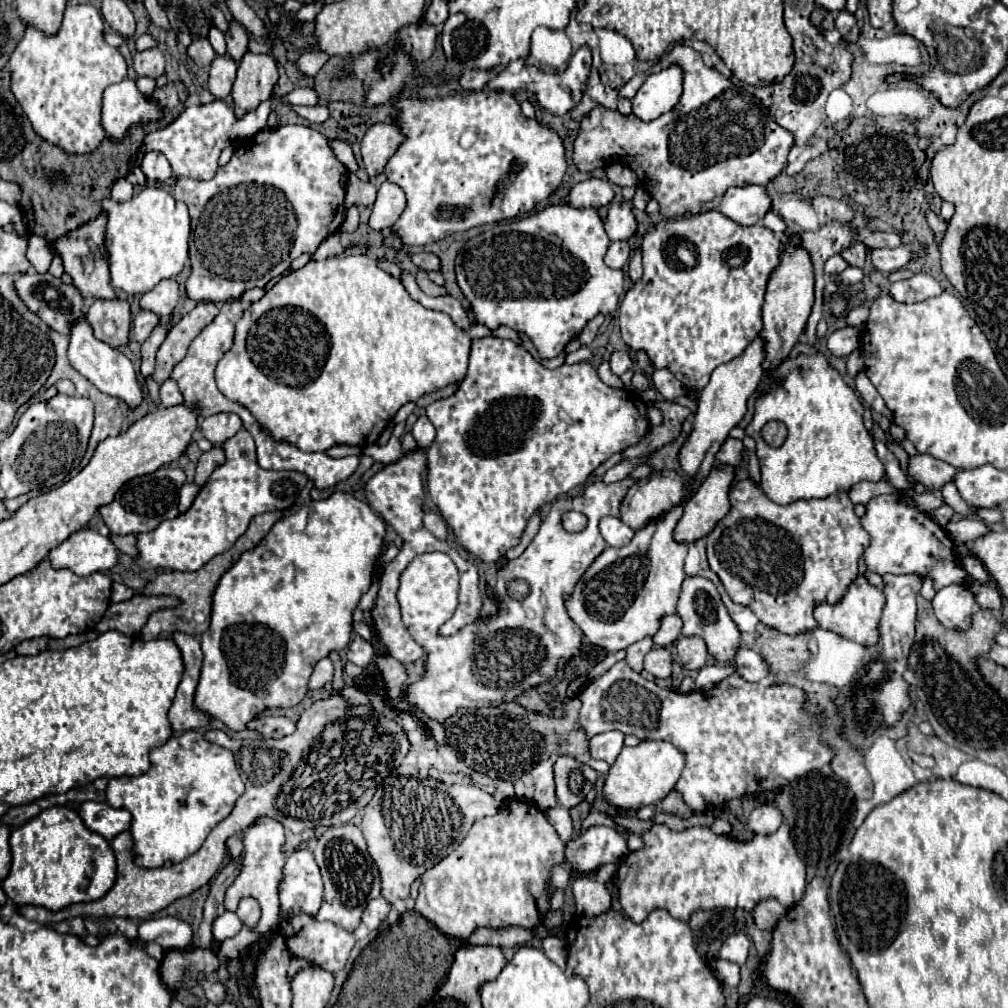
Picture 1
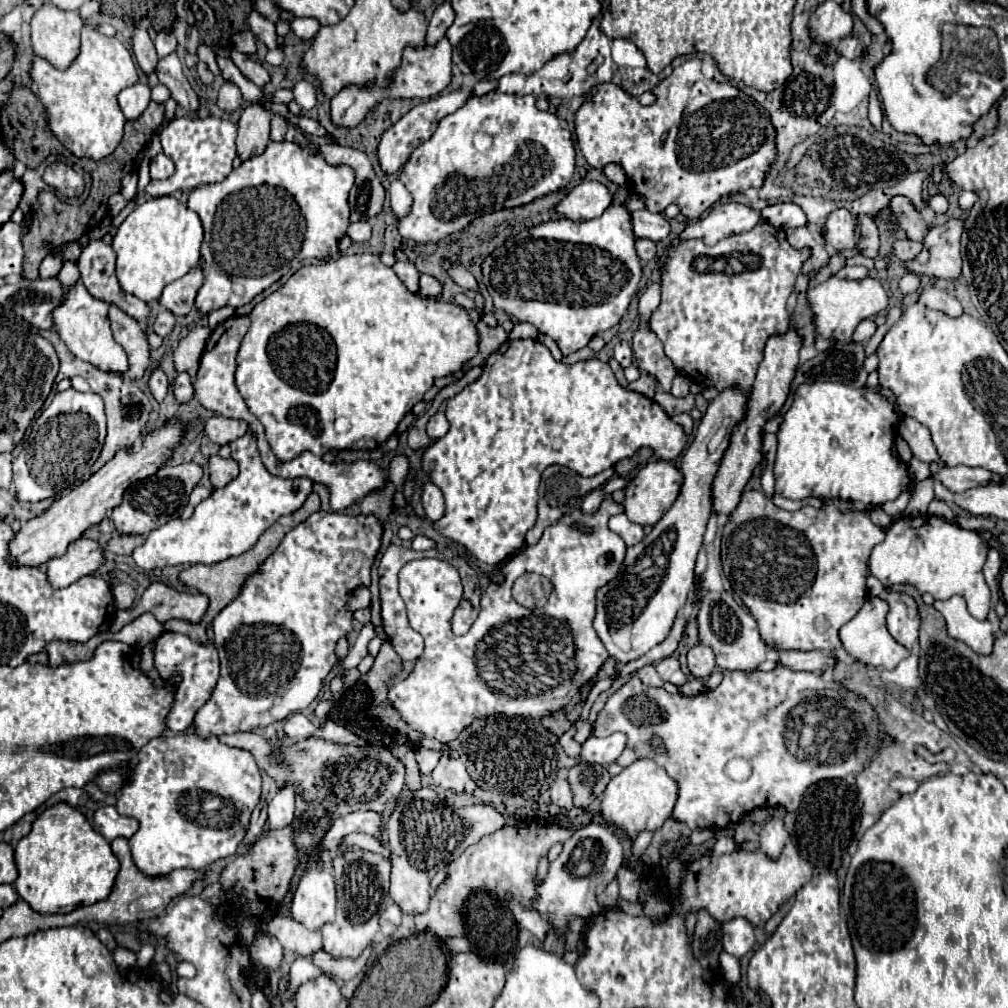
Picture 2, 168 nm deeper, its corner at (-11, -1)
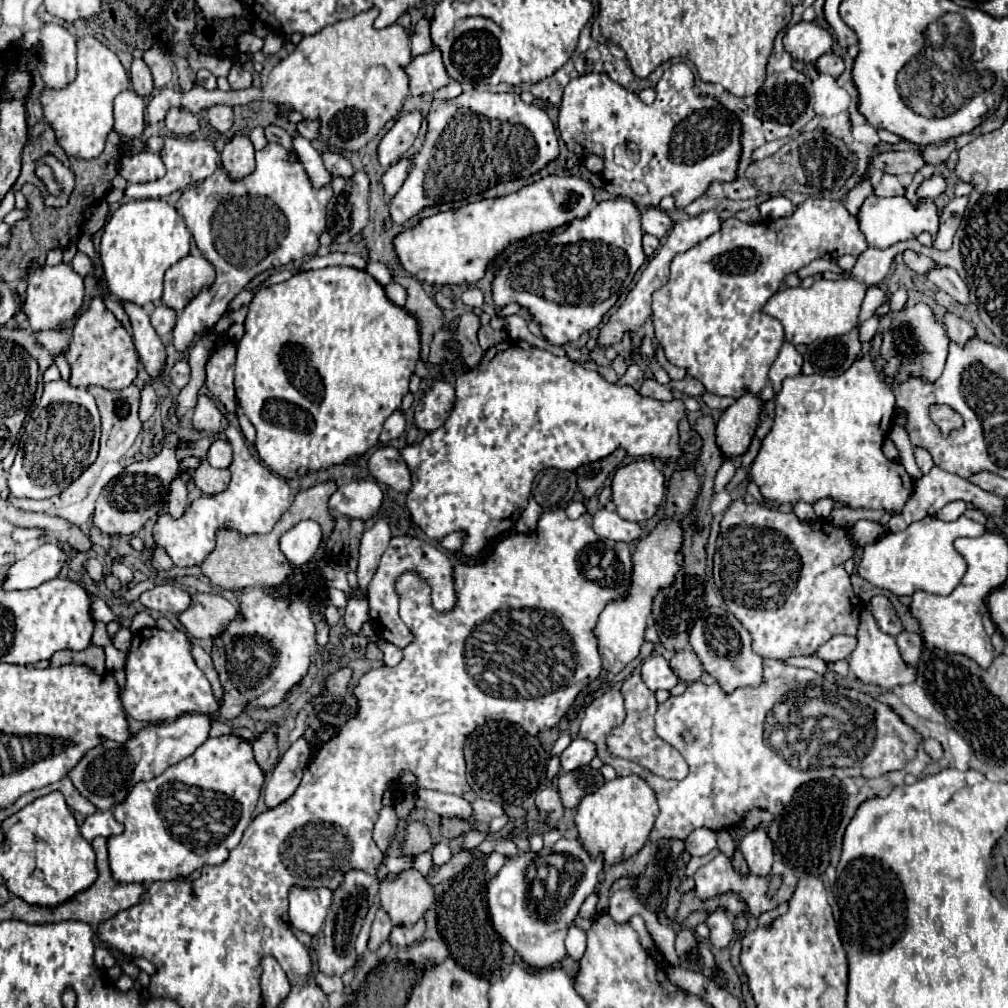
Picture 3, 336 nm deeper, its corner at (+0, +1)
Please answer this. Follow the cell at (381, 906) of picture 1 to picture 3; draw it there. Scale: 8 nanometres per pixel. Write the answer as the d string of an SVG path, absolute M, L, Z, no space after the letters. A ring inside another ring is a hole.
M380 908L380 910L376 912L374 922L372 922L372 932L370 932L370 938L368 938L368 950L370 950L370 952L376 952L378 946L388 940L390 930L392 930L390 916Z

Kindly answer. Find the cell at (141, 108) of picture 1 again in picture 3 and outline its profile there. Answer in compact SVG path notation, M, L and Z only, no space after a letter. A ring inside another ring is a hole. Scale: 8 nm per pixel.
M132 90L120 92L114 98L114 130L120 134L124 146L130 140L142 136L142 132L146 130L144 110L146 110L146 102L140 96L136 96Z

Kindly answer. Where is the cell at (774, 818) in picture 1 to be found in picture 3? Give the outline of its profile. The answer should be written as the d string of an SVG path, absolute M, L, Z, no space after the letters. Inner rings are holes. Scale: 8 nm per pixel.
M756 828L742 838L742 856L756 876L768 876L774 862L774 846L764 828Z

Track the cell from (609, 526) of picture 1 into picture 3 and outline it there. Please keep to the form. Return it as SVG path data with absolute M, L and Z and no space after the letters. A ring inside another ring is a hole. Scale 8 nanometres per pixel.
M606 508L594 514L594 532L600 538L614 542L636 542L642 538L642 528L638 522L622 520L616 512L608 512Z

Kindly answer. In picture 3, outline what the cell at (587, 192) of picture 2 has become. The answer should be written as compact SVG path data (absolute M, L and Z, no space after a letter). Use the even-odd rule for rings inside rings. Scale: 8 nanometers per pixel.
M546 176L508 196L470 202L456 210L438 212L422 218L416 226L394 236L392 244L400 264L418 282L430 286L474 286L484 278L488 264L504 248L534 234L552 232L570 220L590 214L594 190L580 176Z

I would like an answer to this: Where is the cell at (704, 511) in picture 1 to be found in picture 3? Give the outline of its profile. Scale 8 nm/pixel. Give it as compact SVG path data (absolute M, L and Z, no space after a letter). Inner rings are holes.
M754 394L740 396L728 410L724 410L718 420L716 436L718 446L722 448L726 458L740 456L748 450L750 440L758 426L758 416L762 412L762 402Z

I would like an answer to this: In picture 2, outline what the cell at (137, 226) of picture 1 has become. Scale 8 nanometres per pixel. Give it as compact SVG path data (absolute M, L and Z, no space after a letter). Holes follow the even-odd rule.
M175 196L149 198L147 202L135 206L113 238L113 250L117 252L117 278L121 288L143 302L157 300L165 284L181 278L199 264L201 242L203 228L199 214L189 210Z

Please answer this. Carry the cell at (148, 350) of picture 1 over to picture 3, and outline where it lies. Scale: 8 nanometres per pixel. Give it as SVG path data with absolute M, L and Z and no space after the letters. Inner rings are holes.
M146 386L142 390L142 400L140 400L140 420L142 422L146 422L152 416L152 412L156 408L156 402L158 402L158 396L156 396L154 388L152 386Z

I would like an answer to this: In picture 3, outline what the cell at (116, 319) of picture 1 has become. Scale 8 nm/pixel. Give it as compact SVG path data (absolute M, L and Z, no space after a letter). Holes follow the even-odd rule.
M92 298L88 308L84 308L72 330L72 338L68 342L68 352L64 358L70 364L70 386L102 386L106 390L122 390L128 388L136 378L138 356L132 342L130 332L116 320L116 316L104 306L102 298Z

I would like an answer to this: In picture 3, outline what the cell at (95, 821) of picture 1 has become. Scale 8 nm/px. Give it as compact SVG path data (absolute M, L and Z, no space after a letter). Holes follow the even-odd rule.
M96 812L96 814L88 816L82 824L82 836L88 842L92 842L96 836L110 838L110 836L122 834L122 830L124 830L124 826L120 822L116 822L112 812Z

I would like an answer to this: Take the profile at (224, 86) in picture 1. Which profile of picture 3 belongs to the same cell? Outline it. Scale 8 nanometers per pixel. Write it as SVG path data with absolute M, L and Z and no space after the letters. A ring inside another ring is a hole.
M212 106L212 108L208 108L208 122L216 132L226 134L234 124L232 108L228 108L228 106Z

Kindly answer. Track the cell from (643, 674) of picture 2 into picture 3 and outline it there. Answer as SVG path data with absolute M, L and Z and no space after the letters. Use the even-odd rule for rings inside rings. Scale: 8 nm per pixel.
M636 670L630 678L624 680L622 688L620 688L622 696L624 696L624 706L626 706L626 720L624 724L620 724L618 728L614 728L608 734L606 746L610 756L616 758L626 758L632 760L644 768L648 768L652 774L662 776L662 778L674 778L674 780L682 780L688 774L688 764L686 760L680 756L680 752L676 752L676 748L672 748L668 742L664 742L656 730L654 730L654 714L656 714L656 698L654 694L646 688L646 684L640 678L640 672Z

